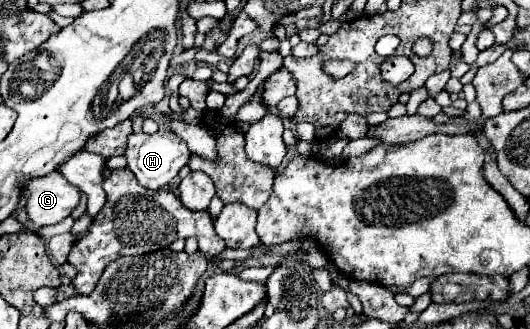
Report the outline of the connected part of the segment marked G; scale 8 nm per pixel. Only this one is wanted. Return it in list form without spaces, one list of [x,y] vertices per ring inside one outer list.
[[[57,172],[37,176],[23,184],[27,218],[37,224],[57,224],[79,204],[79,190]]]

